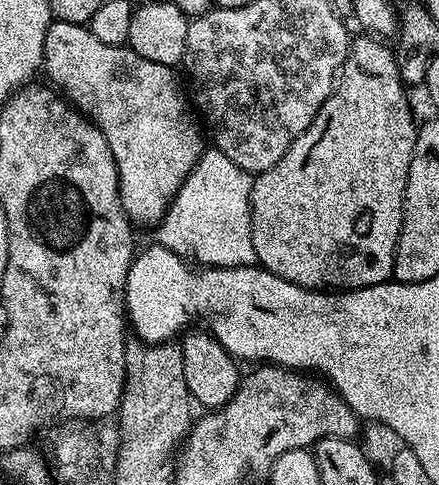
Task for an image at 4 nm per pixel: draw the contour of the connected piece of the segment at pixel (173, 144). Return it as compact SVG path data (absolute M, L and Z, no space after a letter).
M55 19L46 30L44 54L42 58L44 61L45 75L50 75L51 81L49 80L49 83L53 85L73 107L77 108L87 120L92 121L92 123L108 138L108 146L112 150L114 161L118 163L118 197L122 200L122 208L126 212L126 217L135 225L157 225L162 217L166 215L166 211L170 208L171 200L174 199L175 194L180 190L180 186L188 178L188 174L196 166L196 162L202 157L204 151L204 132L200 127L199 117L196 115L195 109L188 99L187 89L185 87L178 88L178 80L174 77L175 69L168 64L148 62L144 58L140 58L140 54L136 54L128 46L120 44L105 45L104 42L100 42L99 38L96 38L94 33L90 32L87 25L73 24L72 22L64 22L59 19Z

